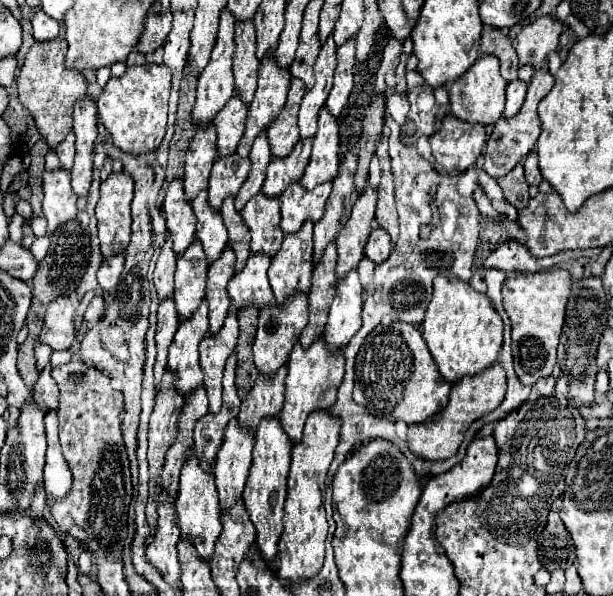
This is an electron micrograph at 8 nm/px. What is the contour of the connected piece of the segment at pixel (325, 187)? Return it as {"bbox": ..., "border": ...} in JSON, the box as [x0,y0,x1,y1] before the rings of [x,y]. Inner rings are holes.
{"bbox":[280,180,332,234],"border":[[[300,180],[292,182],[280,198],[282,206],[282,230],[284,234],[298,232],[304,220],[318,220],[324,214],[324,204],[330,196],[332,182],[318,184],[314,190],[306,190]]]}

